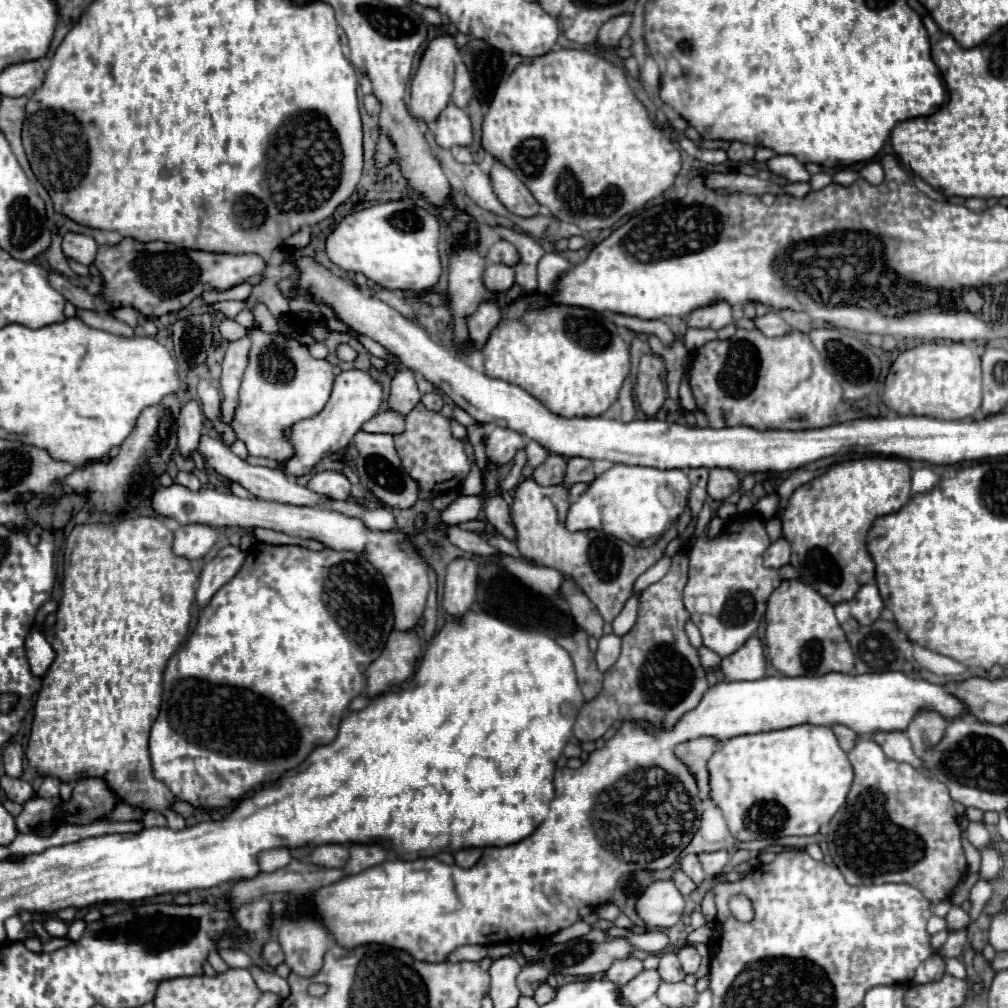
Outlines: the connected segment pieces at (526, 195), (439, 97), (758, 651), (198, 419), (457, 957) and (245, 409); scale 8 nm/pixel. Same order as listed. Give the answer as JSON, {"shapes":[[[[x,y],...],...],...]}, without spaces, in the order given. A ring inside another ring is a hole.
{"shapes":[[[[493,160],[489,176],[491,176],[495,196],[499,198],[501,204],[505,204],[509,212],[519,216],[539,214],[539,204],[533,198],[533,194],[527,190],[525,184],[521,184],[521,180],[517,180],[517,176],[505,164]]],[[[451,34],[435,36],[427,44],[427,48],[419,60],[417,72],[413,76],[413,84],[411,84],[411,114],[415,118],[433,122],[433,120],[437,120],[441,110],[449,104],[451,92],[453,92],[453,72],[455,72],[453,58],[457,58],[457,54],[459,54],[459,48],[455,46],[455,38]]],[[[751,636],[735,654],[723,658],[721,672],[727,680],[759,680],[765,676],[763,664],[767,670],[763,644],[757,636]]],[[[195,400],[187,402],[181,408],[177,426],[179,426],[179,450],[183,456],[189,456],[191,452],[197,450],[201,428],[203,428],[203,412]]],[[[459,946],[449,954],[449,962],[457,964],[457,962],[465,962],[465,960],[473,960],[479,962],[481,958],[487,956],[487,948],[485,946]]],[[[289,314],[279,316],[277,324],[281,328],[279,332],[267,334],[255,330],[249,334],[253,344],[239,390],[239,408],[231,426],[239,440],[245,442],[249,454],[287,462],[293,458],[295,450],[293,444],[283,436],[283,430],[323,410],[329,400],[335,374],[327,360],[313,358],[309,346],[293,338],[293,320]]]]}

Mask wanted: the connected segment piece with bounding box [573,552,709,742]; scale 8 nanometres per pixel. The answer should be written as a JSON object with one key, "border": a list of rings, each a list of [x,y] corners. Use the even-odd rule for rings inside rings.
{"border":[[[683,554],[673,556],[671,570],[655,584],[645,588],[639,596],[637,622],[623,636],[621,656],[603,676],[603,692],[589,700],[575,722],[573,734],[581,742],[595,742],[601,738],[615,720],[641,720],[663,730],[671,730],[679,718],[693,710],[709,684],[705,670],[699,664],[697,650],[689,644],[683,624],[689,620],[689,612],[683,606],[681,592],[687,580],[689,558]]]}

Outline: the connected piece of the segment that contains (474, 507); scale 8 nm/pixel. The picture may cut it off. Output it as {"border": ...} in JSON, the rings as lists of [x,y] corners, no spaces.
{"border":[[[481,492],[479,496],[459,494],[457,500],[453,504],[449,504],[441,512],[439,522],[443,522],[443,524],[461,524],[461,522],[467,522],[467,520],[475,520],[479,510],[481,510],[481,506],[483,506],[483,500],[487,496],[489,496],[487,492]]]}

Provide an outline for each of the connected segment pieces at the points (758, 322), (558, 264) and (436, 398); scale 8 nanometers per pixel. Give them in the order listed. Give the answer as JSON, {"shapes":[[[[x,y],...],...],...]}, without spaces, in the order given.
{"shapes":[[[[767,312],[763,316],[757,316],[753,322],[757,330],[761,330],[765,336],[781,336],[789,330],[789,326],[783,322],[783,318],[777,312]]],[[[549,252],[545,254],[539,264],[537,264],[537,282],[539,282],[539,292],[553,292],[557,278],[567,272],[571,268],[571,264],[557,252]]],[[[431,392],[431,394],[423,394],[421,402],[423,402],[423,404],[425,404],[429,410],[435,410],[435,412],[439,412],[439,410],[443,408],[443,398],[441,398],[437,392]]]]}

